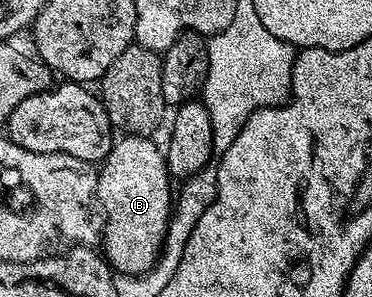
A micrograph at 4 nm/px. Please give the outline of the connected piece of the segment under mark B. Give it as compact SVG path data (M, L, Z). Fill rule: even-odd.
M122 135L111 144L108 155L100 162L97 170L98 191L96 205L106 212L106 226L100 229L100 249L106 258L107 265L115 274L136 277L150 272L158 262L162 251L162 242L166 240L166 228L172 212L172 176L166 164L166 154L146 135Z

